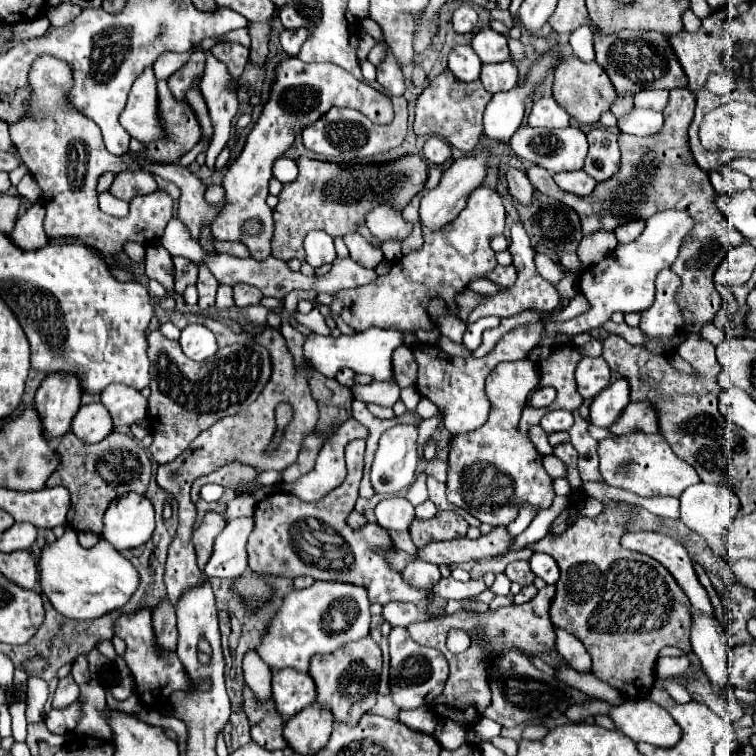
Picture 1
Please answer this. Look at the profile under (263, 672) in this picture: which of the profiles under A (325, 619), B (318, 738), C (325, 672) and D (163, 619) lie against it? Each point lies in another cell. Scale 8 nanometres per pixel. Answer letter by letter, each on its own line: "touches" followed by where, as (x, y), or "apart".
A: touches (264, 661)
B: apart
C: apart
D: apart

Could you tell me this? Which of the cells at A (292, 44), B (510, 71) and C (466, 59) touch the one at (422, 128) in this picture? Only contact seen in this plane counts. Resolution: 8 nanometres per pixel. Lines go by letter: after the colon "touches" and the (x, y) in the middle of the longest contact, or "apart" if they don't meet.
A: apart
B: touches (484, 87)
C: touches (461, 80)

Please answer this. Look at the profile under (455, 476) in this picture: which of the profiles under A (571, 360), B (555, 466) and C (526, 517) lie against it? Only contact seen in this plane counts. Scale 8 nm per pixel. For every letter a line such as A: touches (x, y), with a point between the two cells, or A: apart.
A: touches (539, 374)
B: touches (545, 470)
C: touches (517, 510)

